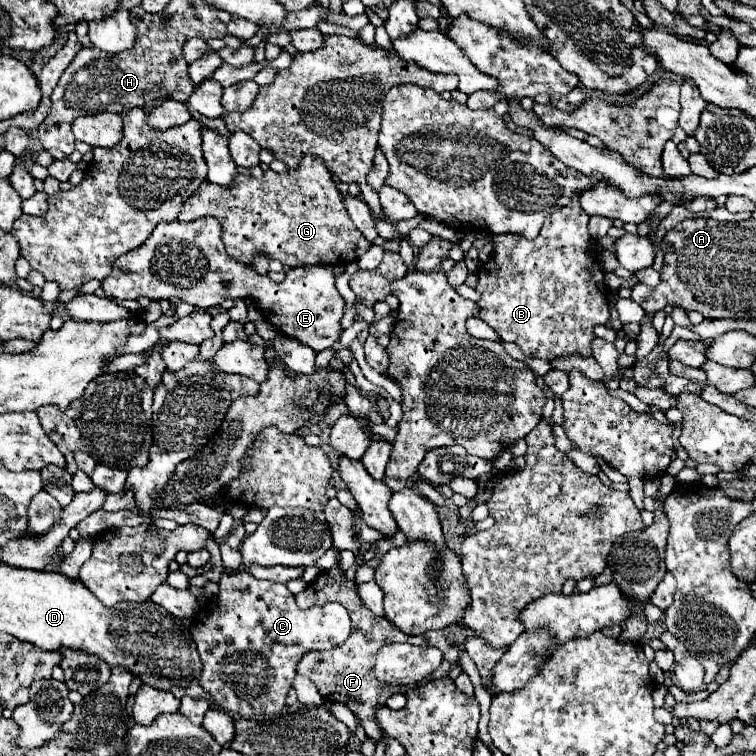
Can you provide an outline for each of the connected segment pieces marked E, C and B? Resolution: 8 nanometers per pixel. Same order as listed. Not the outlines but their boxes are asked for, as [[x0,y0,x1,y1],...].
[[101,217,345,353],[191,571,351,719],[475,201,609,361]]

